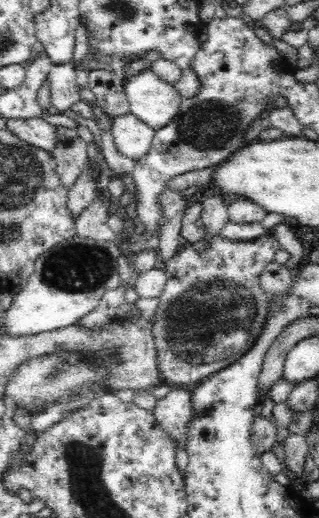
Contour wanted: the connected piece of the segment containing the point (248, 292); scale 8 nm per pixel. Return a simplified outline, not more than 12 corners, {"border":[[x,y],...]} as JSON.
{"border":[[222,235],[164,266],[165,383],[200,384],[256,342],[279,242]]}

